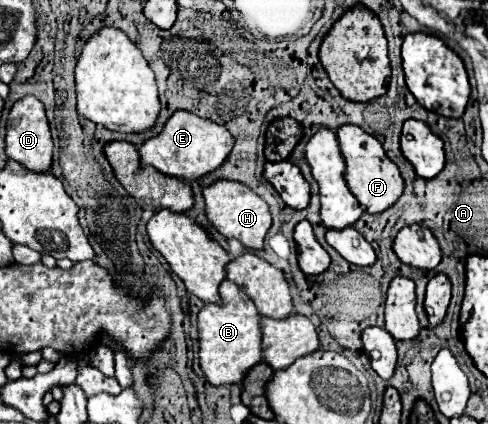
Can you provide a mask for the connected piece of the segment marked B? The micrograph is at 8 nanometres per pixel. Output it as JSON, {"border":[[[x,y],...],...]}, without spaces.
{"border":[[[224,280],[220,284],[220,304],[206,304],[200,312],[198,312],[198,344],[200,344],[200,368],[206,376],[206,380],[212,386],[220,386],[220,384],[240,384],[244,374],[256,364],[262,362],[262,350],[260,350],[260,314],[254,306],[254,302],[242,292],[242,288],[238,288],[236,284],[232,284],[230,280]]]}

